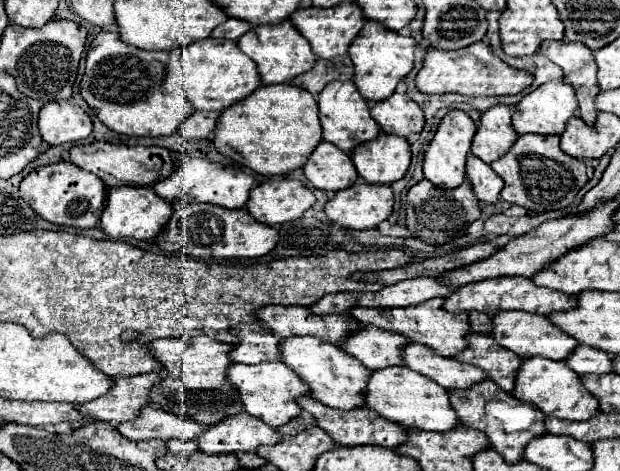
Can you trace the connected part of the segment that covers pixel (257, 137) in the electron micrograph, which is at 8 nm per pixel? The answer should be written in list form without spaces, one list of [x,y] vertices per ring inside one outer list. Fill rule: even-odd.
[[[294,84],[260,86],[252,96],[226,108],[214,130],[214,146],[220,154],[262,176],[280,176],[300,168],[322,142],[316,98]]]

